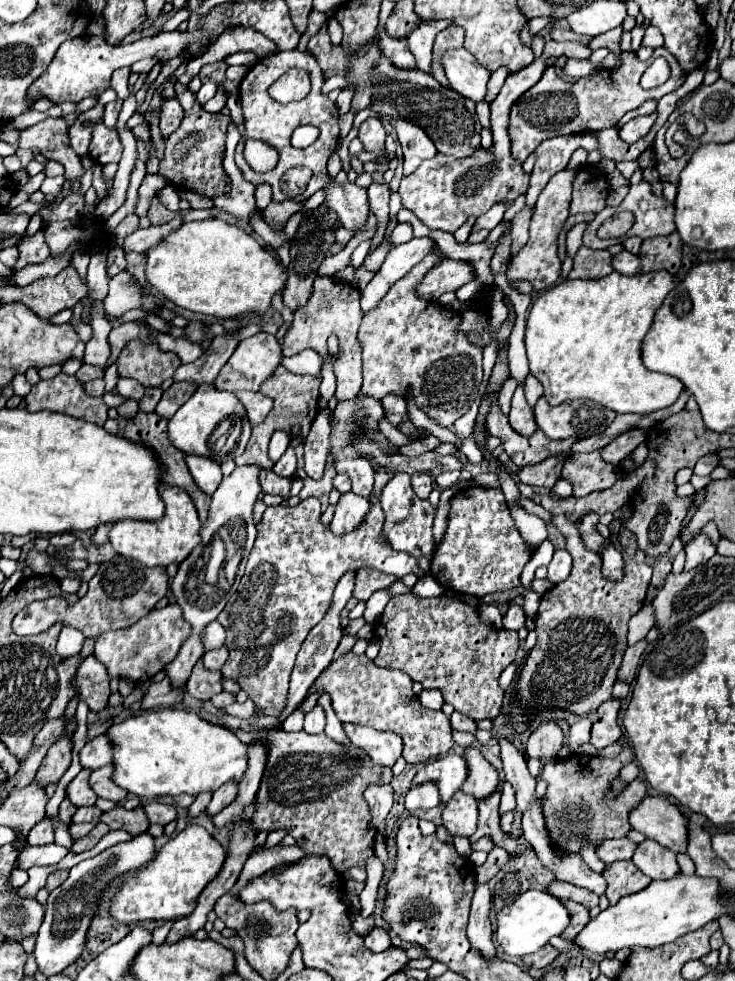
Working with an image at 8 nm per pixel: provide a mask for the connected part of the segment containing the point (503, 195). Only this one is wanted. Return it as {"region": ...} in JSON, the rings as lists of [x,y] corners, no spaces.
{"region":[[[548,40],[544,54],[536,58],[530,66],[522,68],[522,72],[512,72],[500,94],[490,102],[490,130],[494,136],[494,142],[488,150],[480,148],[474,152],[474,156],[468,158],[452,158],[444,154],[436,154],[430,160],[424,160],[414,174],[404,176],[400,182],[400,196],[402,196],[402,206],[412,210],[422,224],[426,224],[430,230],[446,230],[453,234],[468,220],[468,218],[480,218],[486,214],[496,202],[506,202],[508,198],[518,198],[520,194],[526,194],[530,186],[530,174],[522,170],[522,162],[514,160],[510,152],[510,134],[508,134],[508,124],[510,124],[510,108],[512,104],[528,90],[532,88],[544,68],[546,68],[546,58],[548,56],[570,56],[570,58],[590,58],[592,50],[586,44],[576,44],[576,42],[556,42]]]}

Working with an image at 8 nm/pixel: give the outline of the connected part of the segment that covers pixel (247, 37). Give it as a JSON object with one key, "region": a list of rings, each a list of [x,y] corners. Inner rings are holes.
{"region":[[[236,26],[236,28],[228,28],[212,46],[210,50],[204,54],[195,58],[187,65],[185,73],[183,73],[177,80],[180,83],[189,83],[192,78],[199,74],[202,66],[205,64],[218,62],[222,60],[222,56],[228,56],[232,52],[254,52],[256,56],[264,58],[264,56],[270,56],[276,52],[276,44],[266,38],[262,32],[254,30],[254,28],[242,28],[242,26]]]}

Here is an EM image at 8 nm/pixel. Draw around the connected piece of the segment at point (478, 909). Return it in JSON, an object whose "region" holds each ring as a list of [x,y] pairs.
{"region":[[[488,882],[478,884],[474,898],[472,898],[472,910],[470,910],[470,922],[468,922],[468,940],[478,948],[486,958],[494,958],[496,950],[492,944],[492,924],[490,924],[490,904],[492,892]]]}

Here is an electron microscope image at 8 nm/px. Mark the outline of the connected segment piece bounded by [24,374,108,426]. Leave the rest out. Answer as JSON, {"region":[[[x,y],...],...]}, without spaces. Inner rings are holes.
{"region":[[[58,374],[52,380],[40,380],[34,384],[24,402],[26,410],[30,412],[62,412],[98,426],[102,426],[108,418],[108,406],[102,402],[102,398],[88,396],[76,378],[66,374]]]}

